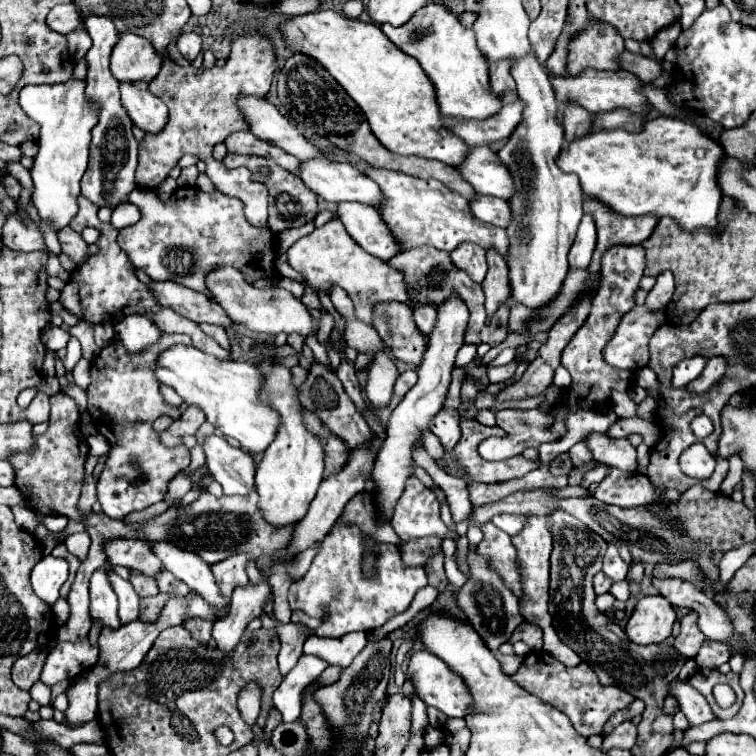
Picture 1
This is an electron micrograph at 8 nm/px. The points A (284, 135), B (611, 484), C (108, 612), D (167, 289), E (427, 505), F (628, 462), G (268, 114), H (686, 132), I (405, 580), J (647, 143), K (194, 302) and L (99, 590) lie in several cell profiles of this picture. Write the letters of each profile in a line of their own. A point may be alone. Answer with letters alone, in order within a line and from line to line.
A G
B
C L
D K
E
F
H J
I

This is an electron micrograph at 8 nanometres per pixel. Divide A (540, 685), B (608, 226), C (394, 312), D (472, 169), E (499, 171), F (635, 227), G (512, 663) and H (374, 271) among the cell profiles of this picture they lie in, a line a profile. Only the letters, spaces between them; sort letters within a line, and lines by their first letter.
A
B F
C
D E
G
H

